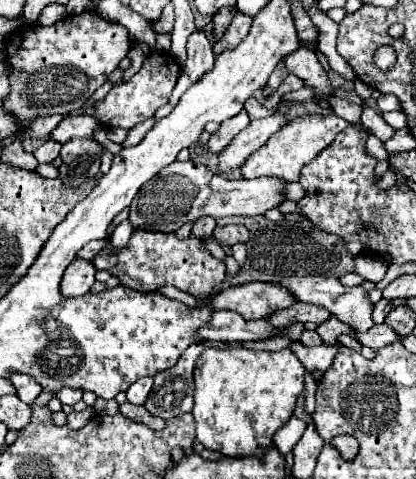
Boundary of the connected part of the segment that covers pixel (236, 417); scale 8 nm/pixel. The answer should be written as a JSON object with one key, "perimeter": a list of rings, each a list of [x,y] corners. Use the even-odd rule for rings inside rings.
{"perimeter":[[[242,345],[238,347],[206,347],[196,361],[194,369],[194,409],[192,415],[196,419],[196,439],[212,451],[220,451],[228,457],[244,457],[254,453],[256,449],[274,447],[274,433],[284,427],[292,413],[298,395],[304,389],[306,369],[292,349],[280,351],[252,351]]]}

